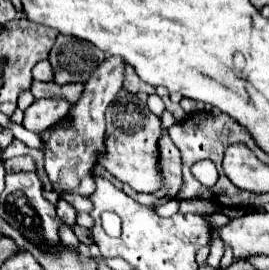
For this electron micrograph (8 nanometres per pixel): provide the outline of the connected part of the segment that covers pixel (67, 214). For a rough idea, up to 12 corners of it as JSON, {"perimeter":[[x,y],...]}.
{"perimeter":[[64,199],[58,201],[58,215],[66,225],[76,223],[78,211]]}

